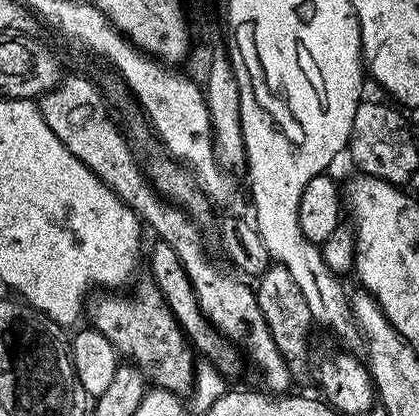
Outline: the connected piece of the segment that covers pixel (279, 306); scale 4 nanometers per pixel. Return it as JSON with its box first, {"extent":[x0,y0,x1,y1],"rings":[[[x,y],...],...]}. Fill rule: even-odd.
{"extent":[255,263,315,381],"rings":[[[273,263],[256,280],[255,290],[259,309],[263,309],[263,321],[267,321],[267,329],[271,329],[271,337],[275,337],[275,346],[279,349],[283,361],[287,361],[289,372],[297,381],[307,378],[308,375],[310,378],[309,334],[315,331],[315,324],[299,284],[291,278],[290,271],[282,263]]]}

